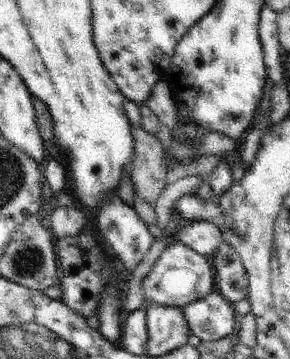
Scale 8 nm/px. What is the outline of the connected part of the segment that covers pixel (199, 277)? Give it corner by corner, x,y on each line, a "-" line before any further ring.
173,239
169,241
152,270
142,280
142,296
146,300
144,305
146,308
153,305
183,308
206,298
215,290
215,272
211,259
201,256
186,244

